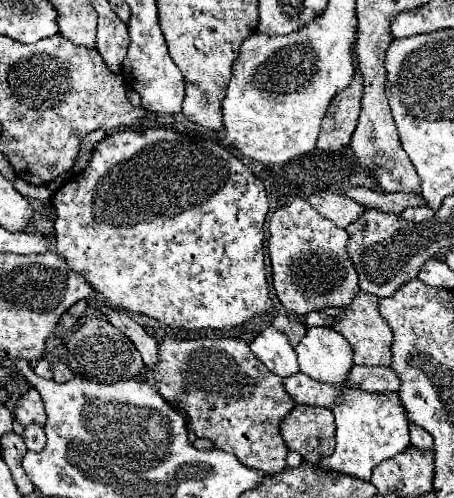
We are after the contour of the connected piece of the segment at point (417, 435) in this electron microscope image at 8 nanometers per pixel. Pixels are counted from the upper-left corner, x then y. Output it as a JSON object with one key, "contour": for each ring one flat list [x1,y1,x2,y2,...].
{"contour":[[410,422,410,438,412,438,412,444,416,444,416,446,432,448,432,436,424,428,420,428,420,426,416,426,412,422]]}

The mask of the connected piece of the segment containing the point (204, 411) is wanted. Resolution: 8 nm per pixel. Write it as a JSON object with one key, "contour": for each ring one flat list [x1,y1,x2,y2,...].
{"contour":[[198,338,198,340,164,340,160,344,160,364,156,372,146,370,144,380,156,384,158,392,168,400,174,408,184,408,190,416,192,430,200,438,210,438,216,448,232,452,238,456,242,464,248,468,258,468,268,474,282,472,286,468,286,444,280,434,282,420,294,408,292,398,286,394,282,378,274,372,268,372,256,356,252,356,250,346,240,338]]}

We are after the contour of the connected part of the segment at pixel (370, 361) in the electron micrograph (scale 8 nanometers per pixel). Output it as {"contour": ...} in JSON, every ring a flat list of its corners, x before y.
{"contour":[[358,292,348,308,336,316,338,324,334,330,340,332,354,348,354,364,360,366,390,366,392,360,392,330,388,328,386,320,378,312,378,296,370,296,368,292]]}

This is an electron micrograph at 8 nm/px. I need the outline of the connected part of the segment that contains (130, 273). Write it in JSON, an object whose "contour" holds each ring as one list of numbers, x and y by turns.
{"contour":[[148,128,148,130,120,130,112,136,106,136,92,152,90,164,74,174,52,198,56,208,56,252,66,258,72,270,82,274,88,284,94,286,98,294,106,298,108,304,150,316,158,322,164,322,172,328,188,328,188,330,202,330,202,328,232,328,242,326,250,318,270,312,274,302,270,298,268,282,266,282,266,268,264,268,264,218,268,214,268,196,264,184,254,176,254,172,244,166,232,152,220,146,214,140,204,140,198,136,180,134,166,128]]}

